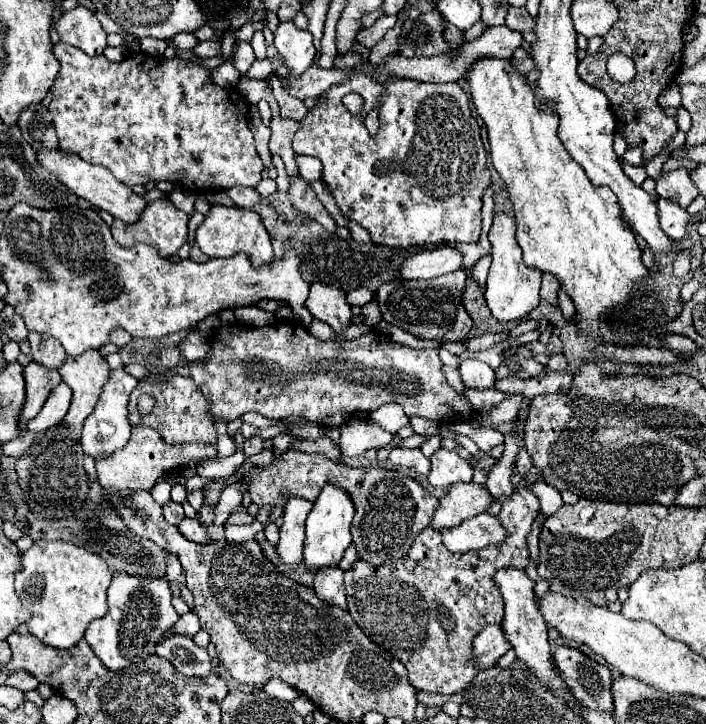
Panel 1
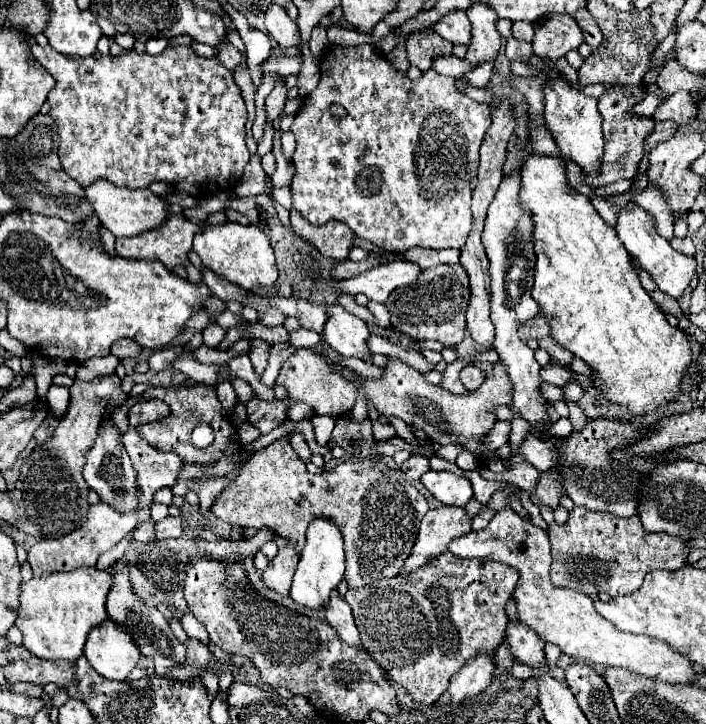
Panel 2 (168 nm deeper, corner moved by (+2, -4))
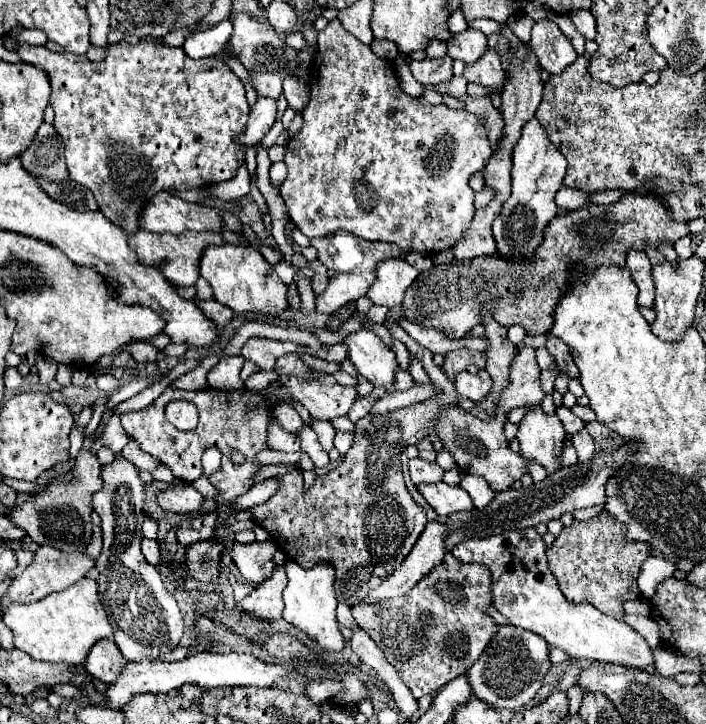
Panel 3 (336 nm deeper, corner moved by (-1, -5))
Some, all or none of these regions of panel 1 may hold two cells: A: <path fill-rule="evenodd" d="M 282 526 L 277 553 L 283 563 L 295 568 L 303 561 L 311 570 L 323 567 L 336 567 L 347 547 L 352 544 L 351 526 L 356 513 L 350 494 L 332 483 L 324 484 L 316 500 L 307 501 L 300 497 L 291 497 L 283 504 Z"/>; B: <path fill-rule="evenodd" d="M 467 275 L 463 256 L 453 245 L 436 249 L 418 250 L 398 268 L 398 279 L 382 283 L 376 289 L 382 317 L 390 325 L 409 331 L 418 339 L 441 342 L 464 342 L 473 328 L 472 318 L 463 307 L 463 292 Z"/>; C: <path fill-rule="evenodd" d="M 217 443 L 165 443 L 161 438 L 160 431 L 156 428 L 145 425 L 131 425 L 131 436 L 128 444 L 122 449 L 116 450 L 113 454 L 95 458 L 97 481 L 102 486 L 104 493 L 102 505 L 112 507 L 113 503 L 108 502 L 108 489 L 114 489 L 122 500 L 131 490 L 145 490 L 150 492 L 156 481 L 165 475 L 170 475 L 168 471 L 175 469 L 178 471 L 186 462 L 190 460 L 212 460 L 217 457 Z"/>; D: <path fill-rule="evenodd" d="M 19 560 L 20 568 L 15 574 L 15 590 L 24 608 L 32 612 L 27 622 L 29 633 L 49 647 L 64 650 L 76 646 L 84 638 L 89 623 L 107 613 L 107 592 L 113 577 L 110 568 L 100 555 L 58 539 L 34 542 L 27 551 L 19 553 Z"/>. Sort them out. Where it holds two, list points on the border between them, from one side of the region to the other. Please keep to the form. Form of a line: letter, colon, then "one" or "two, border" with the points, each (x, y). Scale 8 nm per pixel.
A: two, border (313, 502), (304, 523), (303, 560)
B: two, border (462, 268), (429, 278), (398, 278)
C: one
D: one

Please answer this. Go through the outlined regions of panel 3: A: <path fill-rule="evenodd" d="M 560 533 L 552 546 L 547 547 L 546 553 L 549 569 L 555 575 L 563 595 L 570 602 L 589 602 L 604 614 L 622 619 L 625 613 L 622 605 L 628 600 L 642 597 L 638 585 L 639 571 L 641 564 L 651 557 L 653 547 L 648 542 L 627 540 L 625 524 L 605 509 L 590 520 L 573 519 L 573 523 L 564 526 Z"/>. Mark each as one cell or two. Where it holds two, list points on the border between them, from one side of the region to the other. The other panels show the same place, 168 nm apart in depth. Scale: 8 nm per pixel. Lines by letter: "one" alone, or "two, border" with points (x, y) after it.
A: one

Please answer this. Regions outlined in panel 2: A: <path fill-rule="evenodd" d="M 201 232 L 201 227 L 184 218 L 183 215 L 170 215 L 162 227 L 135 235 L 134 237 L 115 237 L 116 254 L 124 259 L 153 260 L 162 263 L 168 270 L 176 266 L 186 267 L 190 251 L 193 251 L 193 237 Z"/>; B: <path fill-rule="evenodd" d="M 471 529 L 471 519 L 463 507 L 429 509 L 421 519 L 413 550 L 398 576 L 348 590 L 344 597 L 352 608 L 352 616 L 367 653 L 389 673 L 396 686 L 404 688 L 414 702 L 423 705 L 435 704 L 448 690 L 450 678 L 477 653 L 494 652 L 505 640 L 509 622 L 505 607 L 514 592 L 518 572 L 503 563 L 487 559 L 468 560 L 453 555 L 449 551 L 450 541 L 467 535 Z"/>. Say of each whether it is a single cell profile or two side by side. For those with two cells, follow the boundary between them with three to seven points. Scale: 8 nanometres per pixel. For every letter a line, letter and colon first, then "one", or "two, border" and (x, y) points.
A: one
B: two, border (448, 550), (432, 558), (406, 576), (398, 576)

